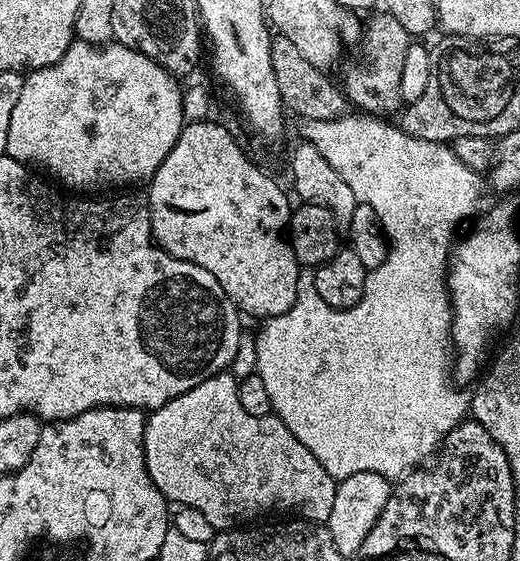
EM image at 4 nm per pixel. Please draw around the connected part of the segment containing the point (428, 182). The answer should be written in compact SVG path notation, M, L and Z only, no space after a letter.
M344 115L337 117L335 120L306 120L303 124L303 127L305 127L304 139L311 146L315 146L315 150L319 150L319 154L323 154L323 158L327 158L327 162L331 162L331 166L343 178L343 182L347 182L347 186L351 186L358 204L371 206L371 210L377 215L377 222L381 225L382 233L389 245L389 252L385 256L385 261L378 268L368 269L363 298L359 298L359 302L350 308L327 306L327 302L323 302L323 298L319 298L319 290L315 290L313 272L302 271L297 283L297 297L291 306L291 310L287 310L278 316L268 317L262 323L265 325L262 326L261 333L257 336L257 368L255 368L255 374L259 378L263 378L263 383L267 385L267 394L271 398L271 406L273 407L272 415L276 416L278 420L282 420L287 426L287 430L291 430L291 434L295 434L295 438L299 438L299 442L303 442L303 446L307 446L307 450L311 450L311 454L315 454L315 458L319 458L323 470L327 470L327 474L331 474L334 480L344 480L348 475L355 474L356 471L374 471L375 474L381 474L383 478L390 482L396 482L405 473L420 469L440 449L445 435L456 424L460 424L462 420L466 419L471 408L466 393L464 396L459 389L453 388L454 381L451 379L453 307L449 305L447 273L451 263L451 253L455 247L453 231L465 219L468 221L470 218L476 217L482 207L482 177L472 168L468 168L453 153L449 144L436 144L419 138L411 138L411 134L404 132L400 126L393 125L392 128L391 125L385 124L389 122L349 124L349 119L348 115Z

